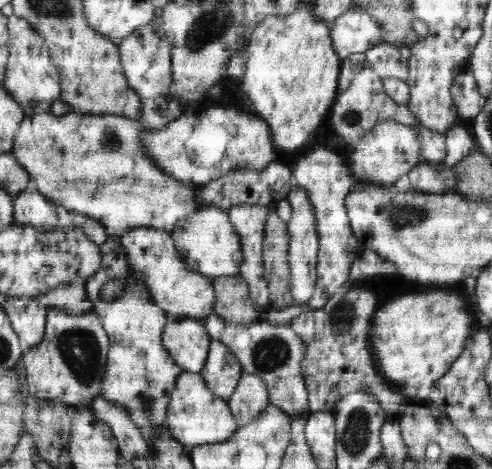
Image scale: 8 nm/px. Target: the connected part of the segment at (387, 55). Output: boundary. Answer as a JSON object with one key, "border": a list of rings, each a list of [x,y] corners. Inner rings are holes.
{"border":[[[383,42],[373,46],[365,55],[368,66],[371,66],[381,79],[396,77],[406,81],[408,78],[409,61],[393,44]]]}

